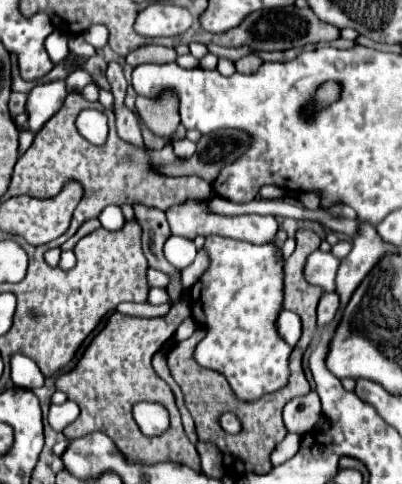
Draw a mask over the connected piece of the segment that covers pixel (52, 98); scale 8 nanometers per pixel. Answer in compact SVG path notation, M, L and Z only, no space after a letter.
M64 80L38 84L28 94L26 112L28 112L28 130L36 134L62 106L66 98L66 84Z

